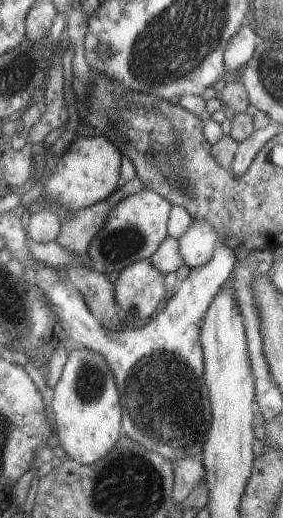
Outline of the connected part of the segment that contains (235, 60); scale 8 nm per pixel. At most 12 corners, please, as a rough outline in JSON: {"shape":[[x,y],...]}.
{"shape":[[242,26],[226,44],[224,68],[228,76],[252,58],[258,36]]}

